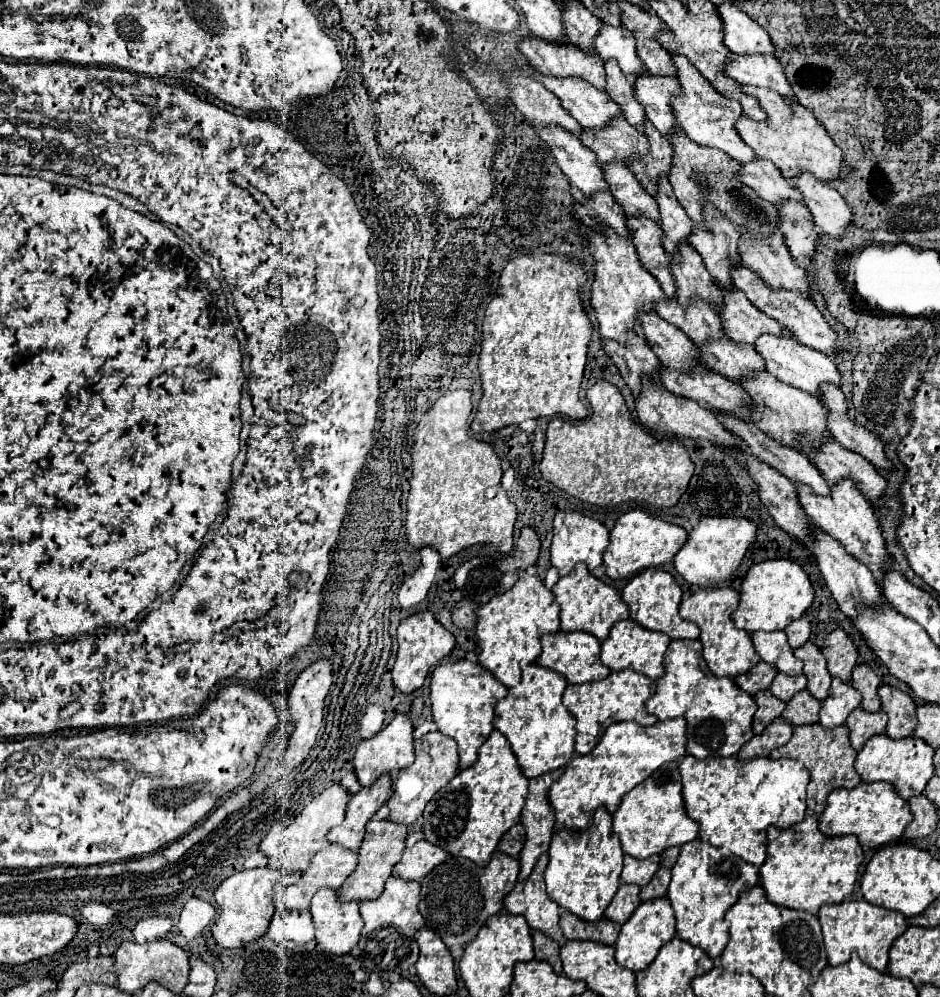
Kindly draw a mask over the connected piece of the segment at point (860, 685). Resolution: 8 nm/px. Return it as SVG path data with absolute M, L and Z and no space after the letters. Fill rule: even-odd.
M855 665L851 673L851 687L857 689L863 699L861 699L861 709L875 713L881 709L881 703L877 699L877 689L881 685L881 679L871 671L867 665Z

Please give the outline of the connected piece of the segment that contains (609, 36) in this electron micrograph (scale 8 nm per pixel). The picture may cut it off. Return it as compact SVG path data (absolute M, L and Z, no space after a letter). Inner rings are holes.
M603 23L593 39L593 47L603 61L617 59L625 75L637 75L637 71L643 71L643 63L641 59L637 59L633 47L633 35L629 35L625 27L611 27Z

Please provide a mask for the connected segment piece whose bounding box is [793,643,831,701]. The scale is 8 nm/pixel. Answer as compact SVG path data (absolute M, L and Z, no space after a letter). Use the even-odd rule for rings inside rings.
M805 643L805 645L797 647L793 653L795 653L795 657L799 657L803 661L803 675L807 677L807 691L817 701L823 701L829 695L831 675L825 667L825 657L821 657L819 647L815 647L813 643Z

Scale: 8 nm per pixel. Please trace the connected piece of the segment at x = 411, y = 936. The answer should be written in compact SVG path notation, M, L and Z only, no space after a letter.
M391 875L385 883L385 891L375 901L361 903L361 917L365 927L359 939L361 963L369 973L377 973L383 981L399 981L407 969L417 961L417 941L415 933L423 927L423 917L417 909L419 903L419 883L409 883L399 875Z

